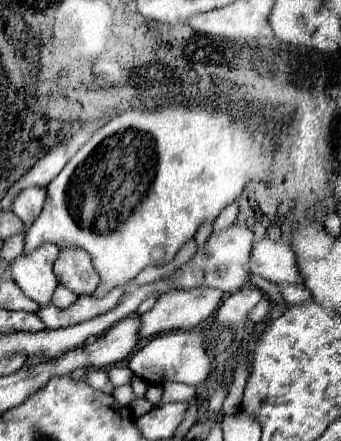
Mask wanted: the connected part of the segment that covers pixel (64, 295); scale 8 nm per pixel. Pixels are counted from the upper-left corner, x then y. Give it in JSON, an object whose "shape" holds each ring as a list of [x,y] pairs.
{"shape":[[[59,285],[59,287],[55,289],[53,297],[51,297],[51,303],[53,303],[55,307],[59,307],[59,309],[67,309],[67,307],[71,307],[75,301],[77,301],[77,295],[73,295],[69,289],[65,289],[65,285]]]}

